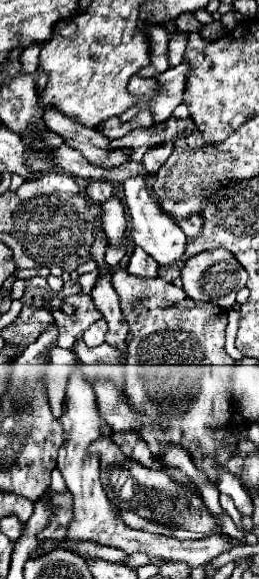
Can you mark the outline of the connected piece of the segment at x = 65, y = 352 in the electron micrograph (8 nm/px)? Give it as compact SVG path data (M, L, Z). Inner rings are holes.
M53 345L53 347L47 351L47 359L49 359L49 363L65 363L65 365L77 363L75 355L73 355L69 349L61 349L61 347L57 347L57 345Z

